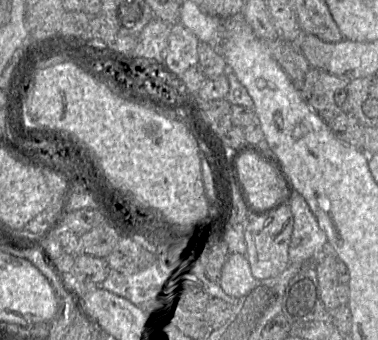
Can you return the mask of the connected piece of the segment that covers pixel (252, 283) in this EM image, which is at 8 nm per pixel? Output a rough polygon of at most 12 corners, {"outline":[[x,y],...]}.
{"outline":[[230,254],[222,291],[238,300],[257,285],[246,255]]}

